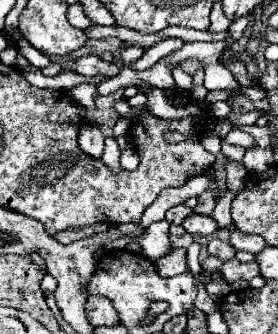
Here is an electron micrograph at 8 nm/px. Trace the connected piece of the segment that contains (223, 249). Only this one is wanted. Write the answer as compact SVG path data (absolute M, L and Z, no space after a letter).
M218 238L210 240L210 244L208 244L208 252L214 254L214 256L218 256L218 258L222 258L222 260L232 260L234 254L236 254L236 250L234 250L232 244L222 242L222 240L218 240Z

